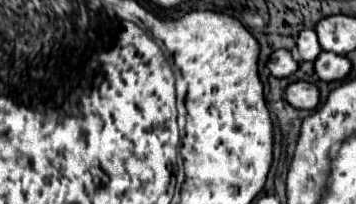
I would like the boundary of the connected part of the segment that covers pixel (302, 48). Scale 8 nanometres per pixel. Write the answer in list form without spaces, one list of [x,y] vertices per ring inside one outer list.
[[[306,29],[300,33],[298,37],[298,53],[302,57],[302,61],[314,61],[320,55],[322,47],[318,43],[316,31],[314,29]]]

